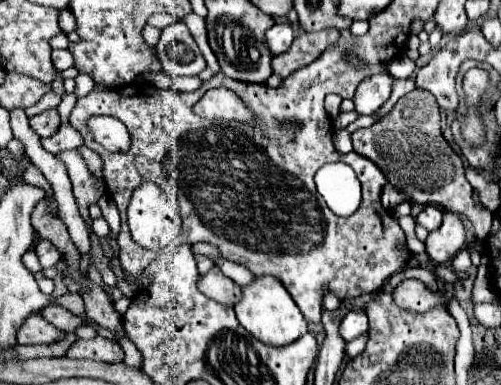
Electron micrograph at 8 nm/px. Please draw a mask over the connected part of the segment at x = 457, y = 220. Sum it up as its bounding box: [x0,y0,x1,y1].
[426,212,466,264]

